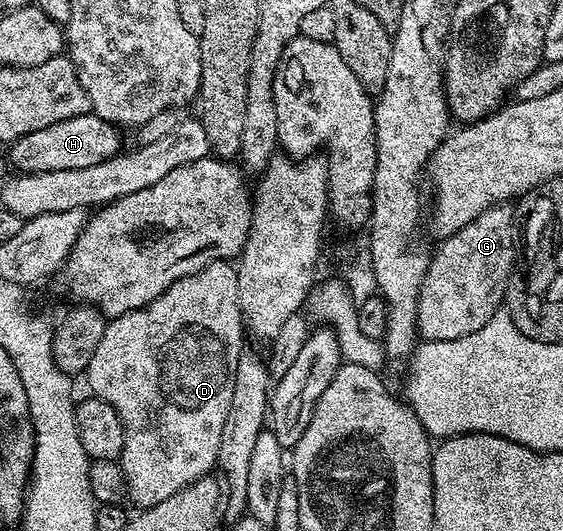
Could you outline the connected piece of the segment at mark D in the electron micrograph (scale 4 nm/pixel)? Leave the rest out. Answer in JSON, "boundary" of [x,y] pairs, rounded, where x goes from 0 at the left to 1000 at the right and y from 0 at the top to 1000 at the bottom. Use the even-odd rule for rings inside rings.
{"boundary":[[[401,490],[378,493],[341,520],[313,527],[282,561],[270,565],[265,576],[252,576],[247,584],[215,591],[210,599],[197,599],[190,605],[185,633],[178,633],[178,650],[171,653],[171,670],[163,670],[163,685],[153,697],[151,710],[160,712],[160,727],[167,733],[162,736],[192,761],[199,761],[217,793],[224,819],[220,821],[213,876],[224,906],[224,928],[229,944],[240,945],[240,955],[258,957],[284,949],[284,942],[298,942],[298,934],[306,934],[306,927],[320,927],[320,919],[348,906],[350,900],[368,898],[382,883],[391,851],[391,821],[398,814],[398,783],[405,783],[405,761],[412,761],[412,731],[419,716],[419,678],[426,678],[433,657],[430,629],[433,631],[433,612],[421,557],[421,512],[417,503]]]}

